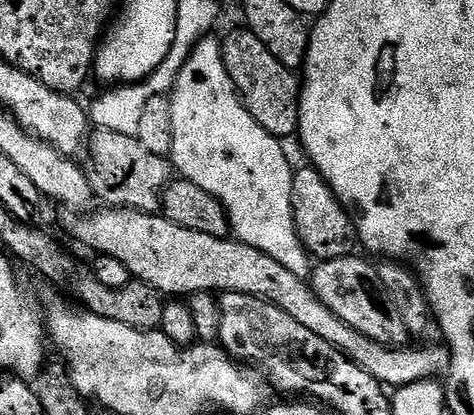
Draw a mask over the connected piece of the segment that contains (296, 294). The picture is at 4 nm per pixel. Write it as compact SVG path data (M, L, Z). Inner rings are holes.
M112 207L102 208L102 213L97 213L94 217L89 215L77 215L70 223L69 229L73 232L73 237L81 245L86 245L97 255L114 257L119 259L127 267L130 278L147 283L155 287L163 295L172 295L181 299L191 293L211 293L220 295L222 293L242 293L243 295L255 295L263 297L267 303L279 307L279 311L287 311L291 319L297 320L307 331L312 331L314 335L319 335L319 339L327 339L331 347L335 347L347 359L354 361L367 375L371 375L380 385L386 387L400 387L419 383L436 378L438 375L448 374L450 364L449 350L445 347L394 347L375 343L375 339L367 339L355 331L355 327L347 327L335 311L325 307L315 295L312 284L306 278L294 275L292 271L287 271L283 263L278 263L271 259L271 255L263 255L263 251L255 251L255 247L247 247L247 243L229 237L216 237L207 235L203 231L191 231L187 227L179 227L171 223L163 215L155 213L140 213L134 209L115 209Z

